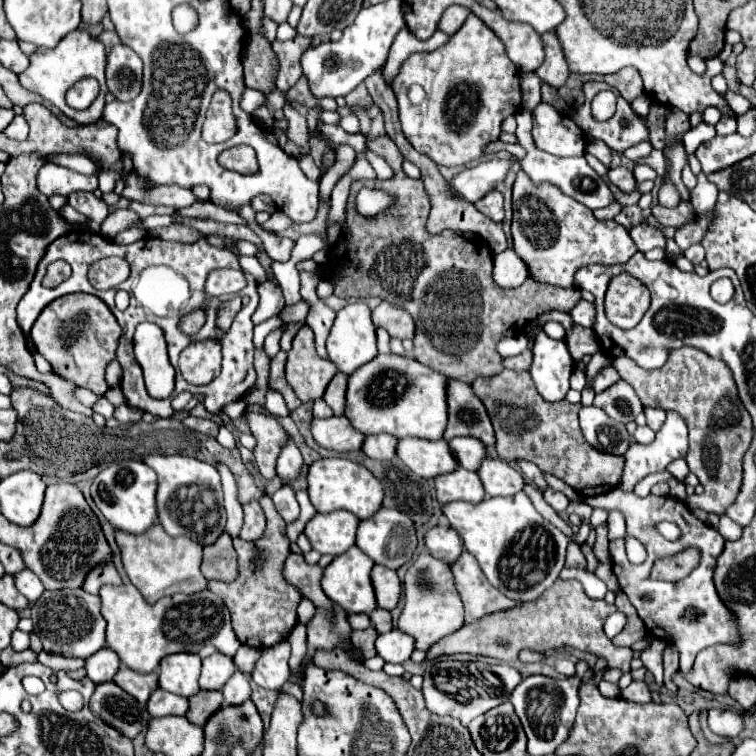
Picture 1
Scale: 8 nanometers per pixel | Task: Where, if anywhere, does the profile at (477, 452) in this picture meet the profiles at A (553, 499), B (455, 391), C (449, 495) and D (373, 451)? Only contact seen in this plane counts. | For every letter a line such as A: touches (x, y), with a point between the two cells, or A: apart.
A: apart
B: touches (470, 436)
C: touches (467, 469)
D: apart

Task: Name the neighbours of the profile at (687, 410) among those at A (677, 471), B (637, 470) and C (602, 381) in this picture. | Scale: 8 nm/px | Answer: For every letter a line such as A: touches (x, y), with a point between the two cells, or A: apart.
A: touches (687, 464)
B: touches (686, 426)
C: touches (616, 371)

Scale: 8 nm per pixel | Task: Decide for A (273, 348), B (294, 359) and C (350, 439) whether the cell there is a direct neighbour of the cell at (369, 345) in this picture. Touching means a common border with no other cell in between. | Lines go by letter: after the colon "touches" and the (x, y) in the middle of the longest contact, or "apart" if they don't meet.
A: apart
B: touches (334, 364)
C: apart

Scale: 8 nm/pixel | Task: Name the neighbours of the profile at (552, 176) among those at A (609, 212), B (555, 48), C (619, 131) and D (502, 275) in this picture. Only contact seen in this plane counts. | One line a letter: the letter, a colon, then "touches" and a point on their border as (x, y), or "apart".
A: touches (603, 207)
B: apart
C: apart
D: apart

